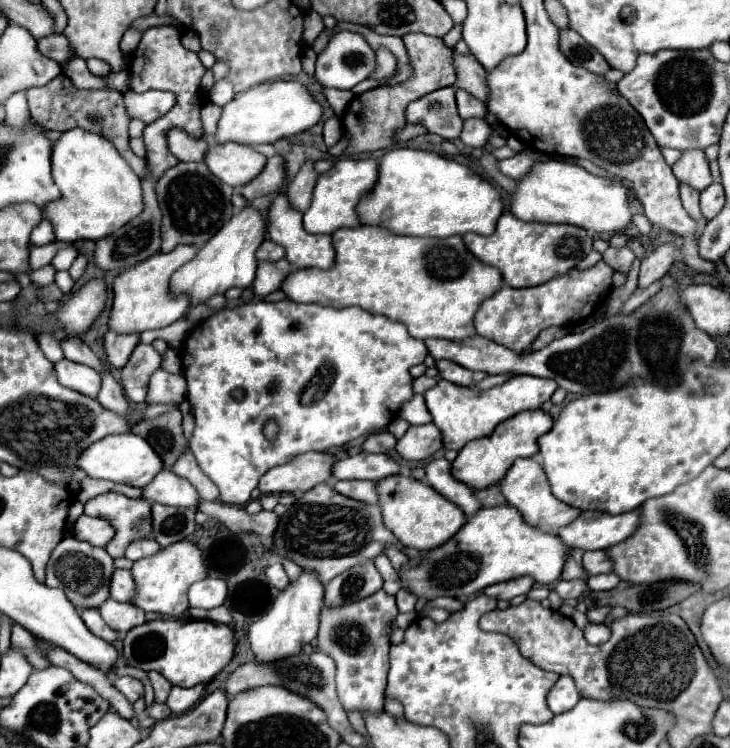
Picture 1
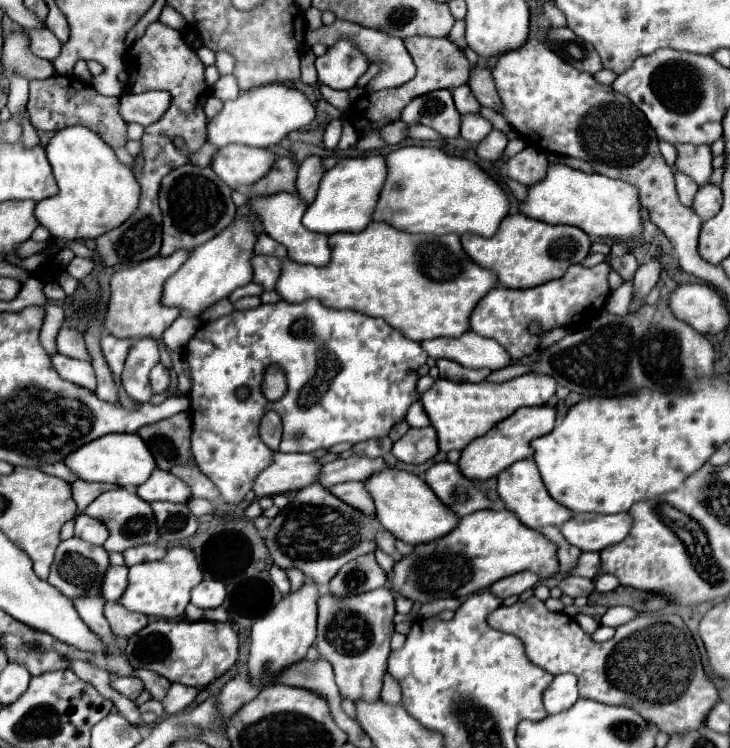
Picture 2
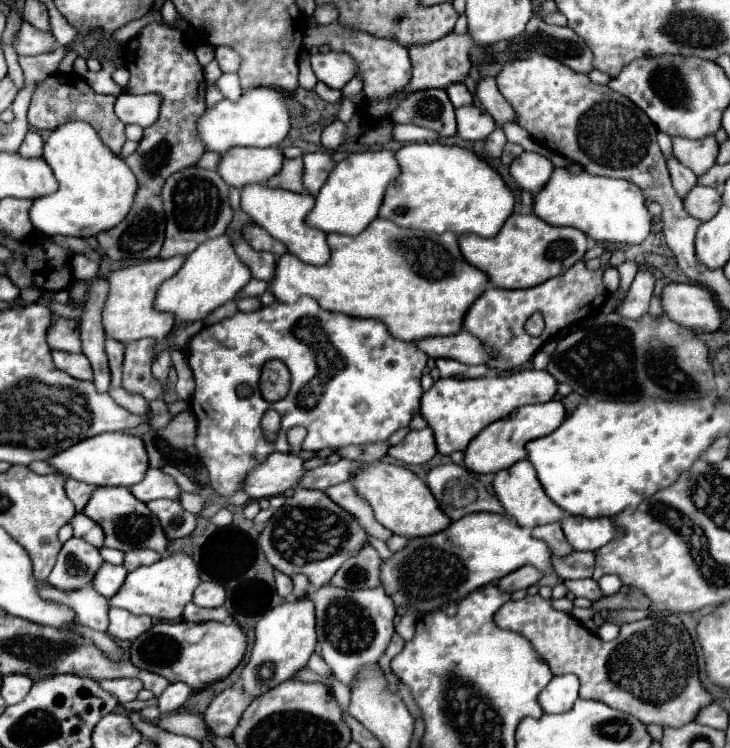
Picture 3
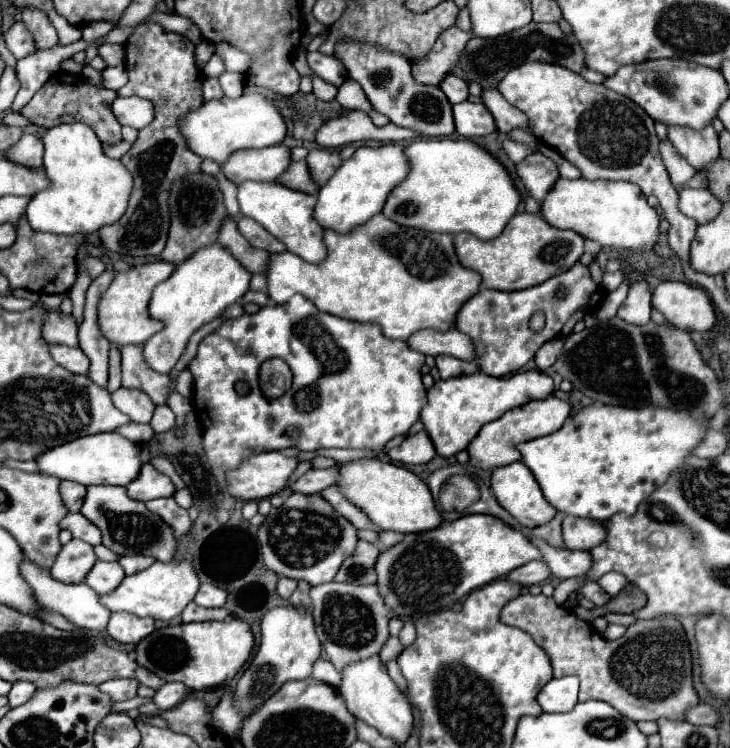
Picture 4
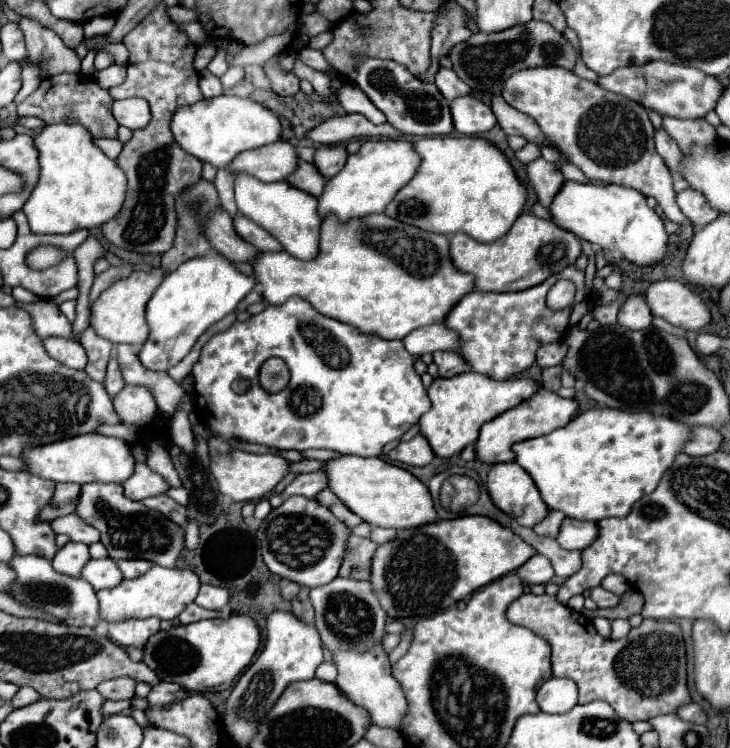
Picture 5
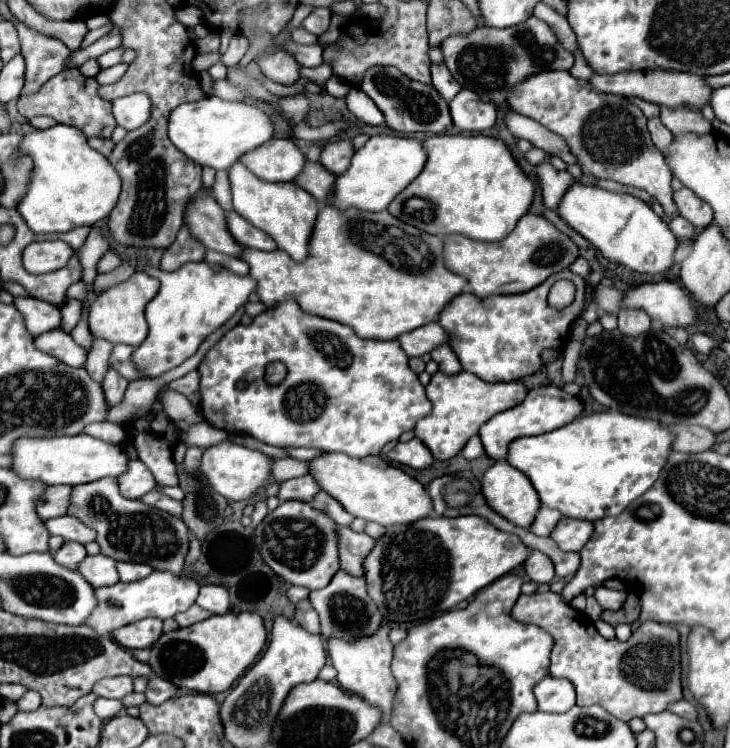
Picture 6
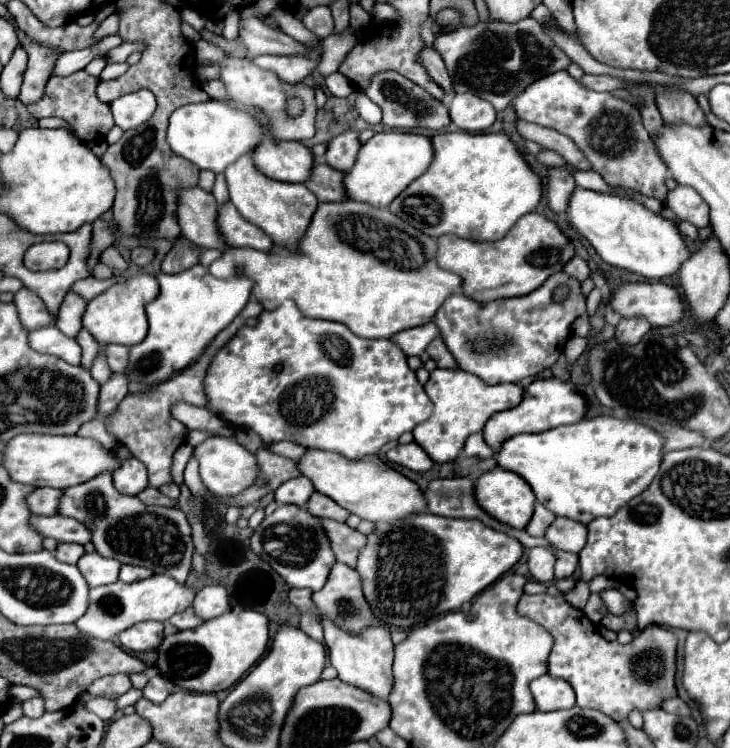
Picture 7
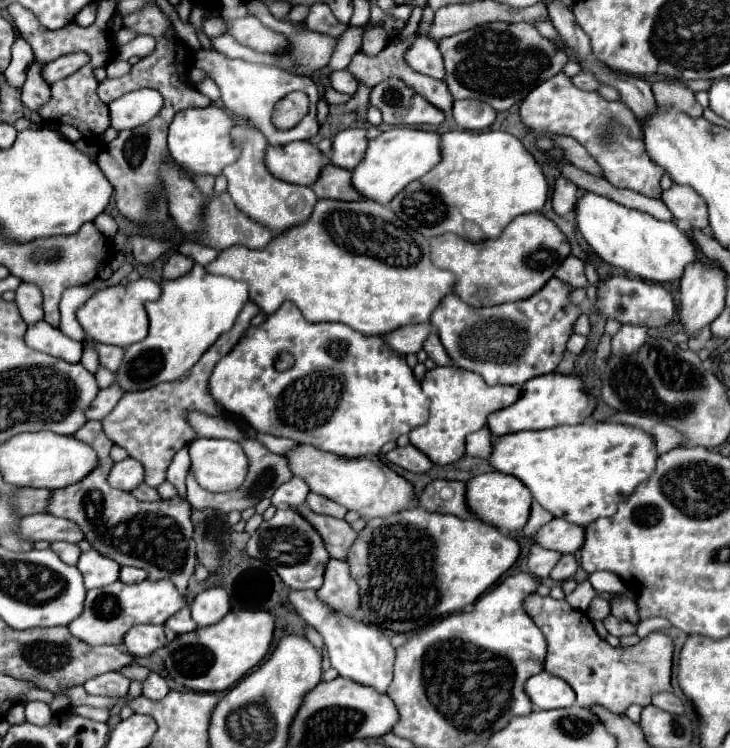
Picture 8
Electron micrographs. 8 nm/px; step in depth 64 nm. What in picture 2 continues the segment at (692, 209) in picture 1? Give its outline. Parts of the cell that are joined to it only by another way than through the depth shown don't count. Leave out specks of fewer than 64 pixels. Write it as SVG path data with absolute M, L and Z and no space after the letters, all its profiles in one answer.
M674 170L674 178L676 178L676 190L678 190L678 196L680 196L680 202L684 206L692 206L692 198L694 198L698 186L694 184L692 178L688 178L686 174L682 174L678 170Z

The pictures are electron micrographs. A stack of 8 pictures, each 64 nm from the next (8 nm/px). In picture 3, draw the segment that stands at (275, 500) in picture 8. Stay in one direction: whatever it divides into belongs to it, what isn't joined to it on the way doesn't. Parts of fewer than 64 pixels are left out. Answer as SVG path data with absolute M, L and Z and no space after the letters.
M338 460L336 464L324 464L320 468L306 472L306 476L302 476L302 480L300 480L300 488L326 490L334 484L350 480L352 472L358 470L360 466L362 466L360 462L350 462L350 460Z

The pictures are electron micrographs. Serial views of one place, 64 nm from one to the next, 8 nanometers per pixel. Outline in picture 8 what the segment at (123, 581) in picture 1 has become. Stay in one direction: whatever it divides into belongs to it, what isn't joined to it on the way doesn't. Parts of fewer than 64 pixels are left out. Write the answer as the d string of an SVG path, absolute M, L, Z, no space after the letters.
M96 550L82 552L76 568L84 576L86 590L108 586L108 584L116 582L118 580L118 572L120 572L120 564L116 564L116 560L106 558L100 552L96 552Z

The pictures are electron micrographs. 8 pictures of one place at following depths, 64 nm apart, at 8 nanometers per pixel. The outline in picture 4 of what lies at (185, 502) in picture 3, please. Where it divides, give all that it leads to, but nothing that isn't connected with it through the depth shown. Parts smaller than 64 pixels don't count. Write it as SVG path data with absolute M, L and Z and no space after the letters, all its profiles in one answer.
M188 488L176 490L176 492L172 494L172 498L174 498L182 508L192 508L192 506L194 506L194 498L192 498L192 494L188 492Z

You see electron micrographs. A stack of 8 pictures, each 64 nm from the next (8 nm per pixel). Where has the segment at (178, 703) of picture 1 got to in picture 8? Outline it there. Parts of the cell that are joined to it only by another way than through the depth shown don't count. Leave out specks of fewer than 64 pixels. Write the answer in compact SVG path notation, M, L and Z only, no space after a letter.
M150 672L148 678L142 682L142 694L150 700L162 700L168 692L170 692L168 682L156 672Z

